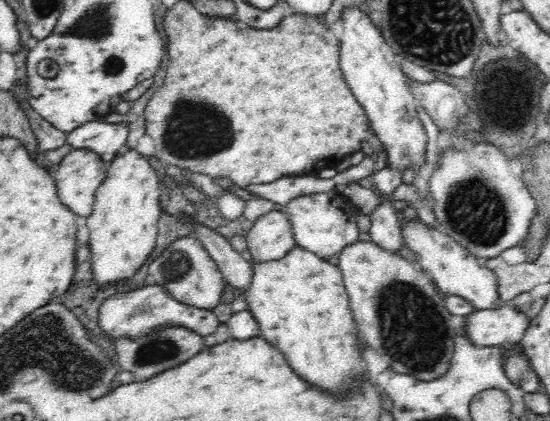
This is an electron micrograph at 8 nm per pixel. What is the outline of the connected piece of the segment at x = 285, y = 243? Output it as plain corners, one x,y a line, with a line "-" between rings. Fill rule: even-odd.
272,209
253,222
246,239
254,260
279,258
297,245
288,217
286,212

